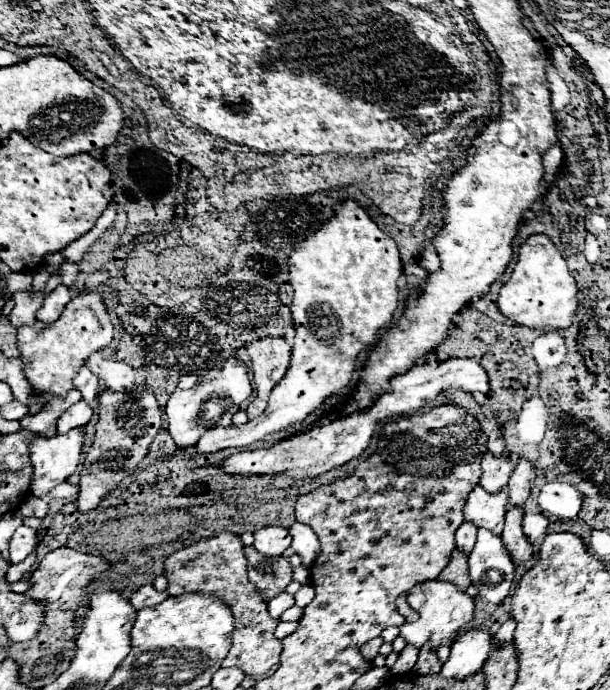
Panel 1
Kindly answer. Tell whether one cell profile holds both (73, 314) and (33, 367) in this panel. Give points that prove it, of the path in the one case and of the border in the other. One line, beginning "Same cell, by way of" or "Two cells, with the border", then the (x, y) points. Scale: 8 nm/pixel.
Same cell, by way of (63, 347)

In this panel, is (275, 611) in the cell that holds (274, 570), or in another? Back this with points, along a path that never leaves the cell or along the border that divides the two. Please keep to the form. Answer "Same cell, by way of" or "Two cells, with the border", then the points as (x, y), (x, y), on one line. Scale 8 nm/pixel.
Two cells, with the border (267, 602), (270, 601), (272, 597), (275, 597), (277, 594), (283, 593), (286, 590)

